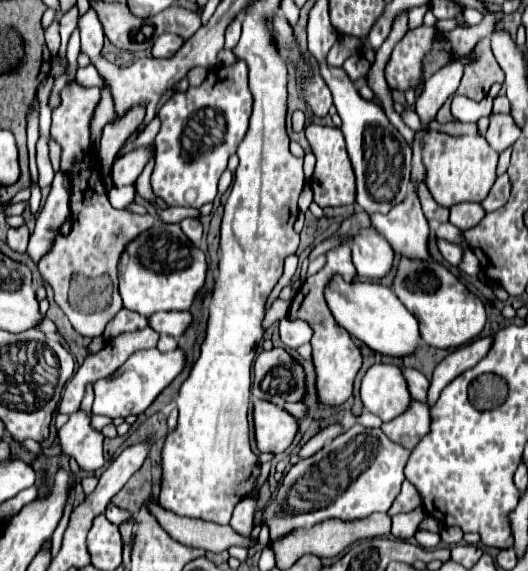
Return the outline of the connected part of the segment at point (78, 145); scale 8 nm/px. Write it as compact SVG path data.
M71 81L61 89L61 103L53 109L51 137L61 145L61 171L69 173L69 177L71 177L71 233L69 233L69 237L57 237L53 249L37 265L41 279L45 283L49 283L55 293L55 303L69 317L73 329L79 331L83 337L103 335L105 325L123 307L119 289L117 289L117 281L119 281L117 279L117 263L119 263L121 251L125 249L125 245L131 239L135 239L139 233L143 233L145 229L149 229L153 225L151 215L135 215L135 213L129 213L123 209L113 209L107 199L107 191L103 187L97 167L95 167L95 157L93 157L91 141L89 141L89 121L91 121L97 101L99 101L97 87L83 87L77 81Z

